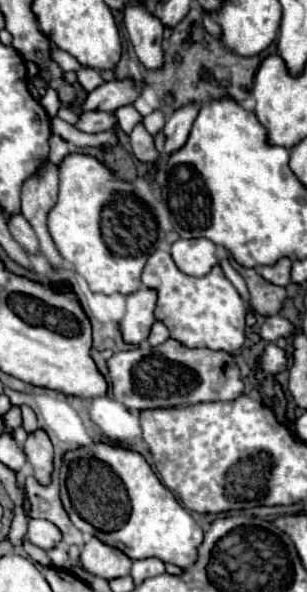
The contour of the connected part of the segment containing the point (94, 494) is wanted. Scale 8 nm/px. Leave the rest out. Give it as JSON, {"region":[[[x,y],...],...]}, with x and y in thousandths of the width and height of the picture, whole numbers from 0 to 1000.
{"region":[[[296,748],[205,769],[212,819],[257,870],[303,883],[322,914],[407,931],[427,944],[518,941],[590,961],[635,951],[661,894],[577,850],[564,833],[531,823],[459,765],[355,748]]]}

